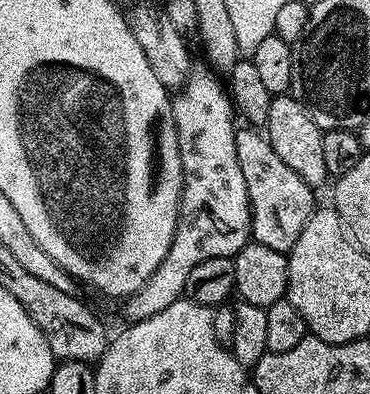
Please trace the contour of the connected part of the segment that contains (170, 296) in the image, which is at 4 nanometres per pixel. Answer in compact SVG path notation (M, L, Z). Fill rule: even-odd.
M202 73L191 76L190 80L175 92L172 97L174 106L174 122L178 132L178 146L182 160L182 202L178 208L178 226L172 239L172 247L168 247L168 255L164 255L164 263L150 276L150 281L140 287L133 295L125 298L126 321L133 323L148 319L148 315L156 315L156 311L164 311L168 303L179 300L186 292L188 274L196 263L204 263L204 259L217 257L233 257L252 240L250 231L250 200L248 187L244 183L244 171L240 171L238 158L239 134L234 134L234 117L236 108L228 92L214 77Z

